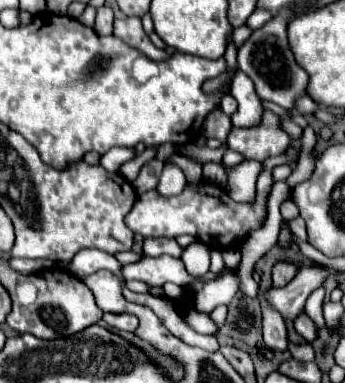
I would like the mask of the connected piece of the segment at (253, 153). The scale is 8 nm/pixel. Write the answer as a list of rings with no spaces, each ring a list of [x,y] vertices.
[[[264,110],[258,126],[232,128],[226,142],[228,148],[240,152],[246,160],[262,162],[270,156],[284,154],[292,144],[292,138],[282,130],[280,116],[276,116],[272,110]]]

